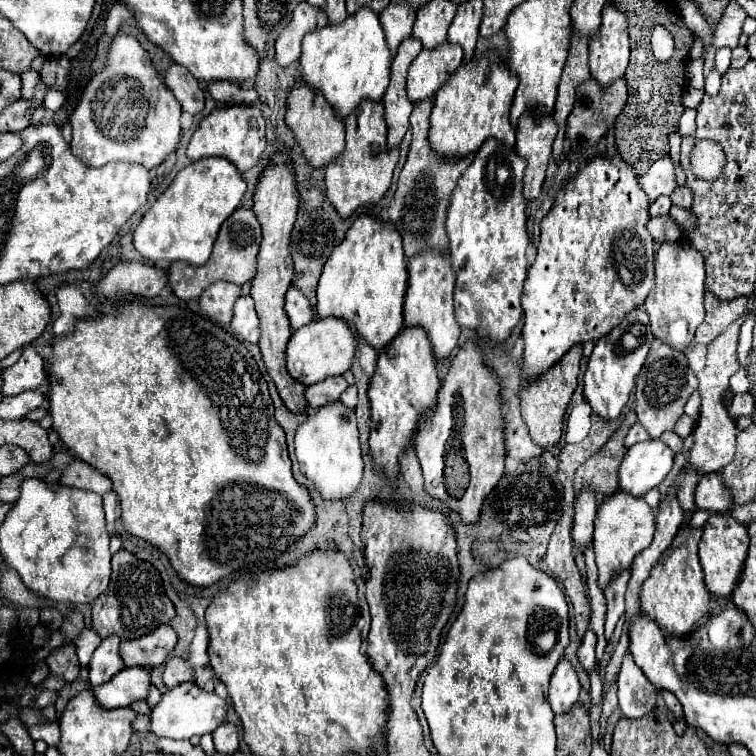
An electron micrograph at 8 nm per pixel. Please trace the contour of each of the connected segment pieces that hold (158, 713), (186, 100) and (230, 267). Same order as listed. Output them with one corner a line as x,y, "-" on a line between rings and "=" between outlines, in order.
186,681
186,683
180,683
162,695
162,701
152,709
150,727
152,727
152,733
158,737
190,739
194,735
212,733
218,725
224,723
226,711
228,711
226,699
218,697
216,693
206,693
196,683
=
176,63
170,65
164,75
164,83
182,105
182,111
196,115
204,109
204,91
186,67
180,67
=
238,207
228,217
228,221
222,223
208,263
196,267
196,265
190,265
184,261
174,261
168,267
168,277
170,277
168,281
172,285
172,291
176,293
178,299
198,299
202,295
202,291
216,281
224,279
224,281
230,281
236,285
244,285
244,283
252,281
256,275
256,257
258,257
260,241
262,241
262,229
260,229
260,223
258,223
254,211

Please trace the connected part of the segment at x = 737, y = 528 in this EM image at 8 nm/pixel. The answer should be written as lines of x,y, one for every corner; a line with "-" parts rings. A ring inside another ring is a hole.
712,513
710,519
704,523
704,533
698,545
698,555
700,555
702,573
704,573
704,583
714,597
728,599
732,591
736,589
742,569
744,569
746,555
748,555
748,545
750,545
750,537
748,537
746,525
740,525
732,517

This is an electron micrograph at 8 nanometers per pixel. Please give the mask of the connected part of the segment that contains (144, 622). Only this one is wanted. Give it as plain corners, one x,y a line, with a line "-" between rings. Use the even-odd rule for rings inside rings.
126,549
112,555
112,579
108,591
100,595
100,599
92,605
92,627
94,631
106,639
108,635
120,635
122,639
136,639
148,635
160,627
160,623
168,623
174,617
174,605
166,597
160,573
152,563
138,559
134,553

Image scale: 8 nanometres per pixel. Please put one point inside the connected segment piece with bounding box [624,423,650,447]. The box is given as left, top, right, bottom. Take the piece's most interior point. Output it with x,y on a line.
637,433

